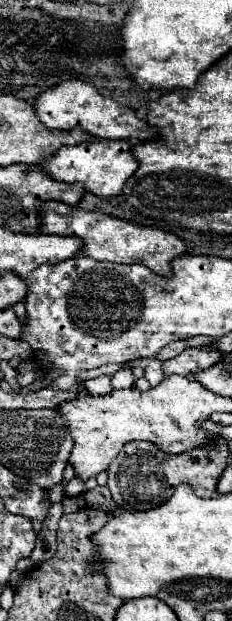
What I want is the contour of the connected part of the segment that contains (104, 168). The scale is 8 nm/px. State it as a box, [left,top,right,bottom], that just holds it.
[43,140,139,198]

